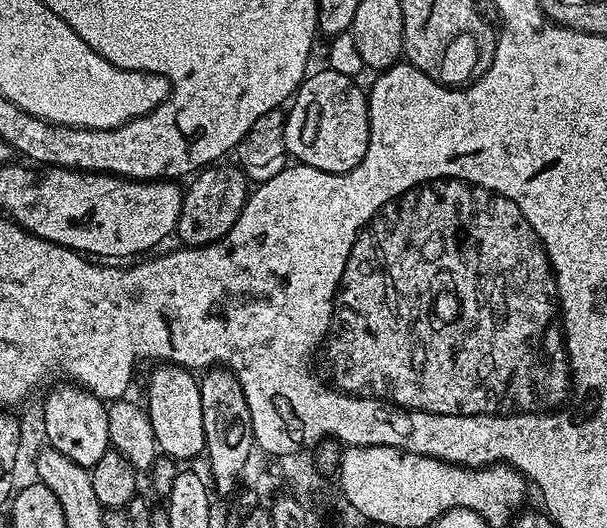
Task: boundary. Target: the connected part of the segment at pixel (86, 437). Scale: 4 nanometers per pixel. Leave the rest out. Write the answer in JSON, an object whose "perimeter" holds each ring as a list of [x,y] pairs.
{"perimeter":[[[65,381],[62,387],[57,387],[45,399],[45,435],[48,446],[63,453],[63,456],[70,458],[71,461],[77,462],[81,467],[92,469],[103,457],[105,451],[110,450],[108,437],[108,413],[106,404],[98,399],[88,388],[78,385],[73,381]]]}

